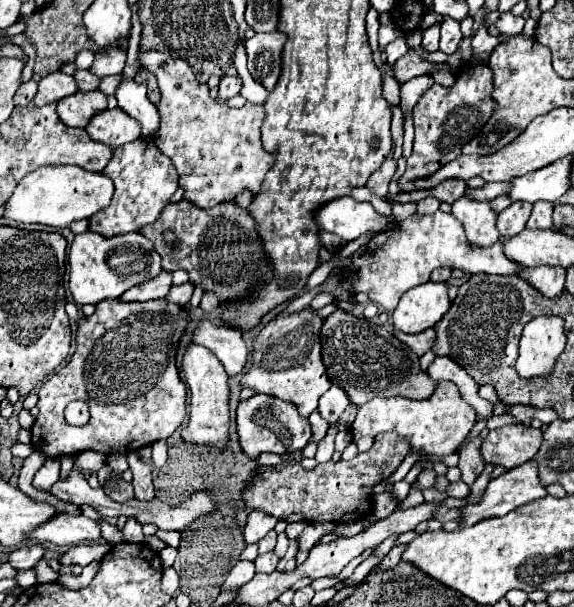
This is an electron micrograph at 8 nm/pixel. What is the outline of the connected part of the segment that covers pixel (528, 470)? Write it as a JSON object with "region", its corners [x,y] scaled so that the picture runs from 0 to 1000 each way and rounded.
{"region":[[[915,763],[915,766],[908,766],[908,769],[894,773],[894,776],[876,779],[876,783],[866,786],[866,789],[855,789],[852,799],[848,799],[845,819],[841,819],[834,829],[814,832],[814,835],[803,839],[803,845],[810,848],[807,858],[803,858],[803,862],[786,862],[786,858],[782,858],[782,862],[772,865],[772,871],[775,871],[775,875],[789,875],[789,871],[796,871],[796,865],[807,868],[807,865],[824,865],[824,862],[831,862],[831,858],[838,858],[838,855],[848,855],[848,852],[883,848],[890,839],[901,839],[904,832],[915,832],[915,829],[932,825],[932,822],[946,822],[949,815],[953,815],[953,806],[949,806],[949,802],[943,799],[943,792],[936,789],[936,766]]]}

